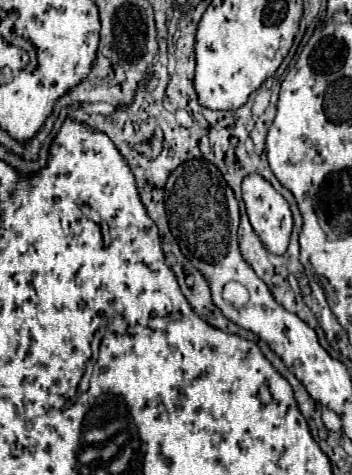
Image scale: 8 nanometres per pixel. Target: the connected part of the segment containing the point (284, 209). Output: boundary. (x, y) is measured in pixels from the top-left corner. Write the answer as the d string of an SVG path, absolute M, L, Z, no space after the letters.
M248 175L242 181L242 199L246 205L246 213L250 217L250 223L256 231L256 235L260 237L260 241L264 243L264 247L274 255L284 255L288 249L292 225L294 225L288 201L260 175Z

